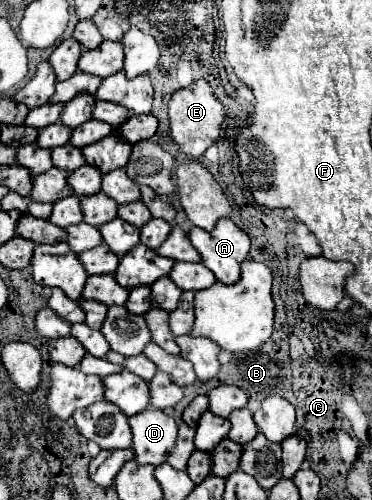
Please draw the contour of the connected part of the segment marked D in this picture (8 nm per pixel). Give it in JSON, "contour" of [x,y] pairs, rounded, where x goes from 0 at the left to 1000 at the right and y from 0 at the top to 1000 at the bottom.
{"contour":[[[390,816],[347,836],[358,864],[358,904],[368,928],[427,932],[449,920],[476,880],[476,844],[438,820]]]}

